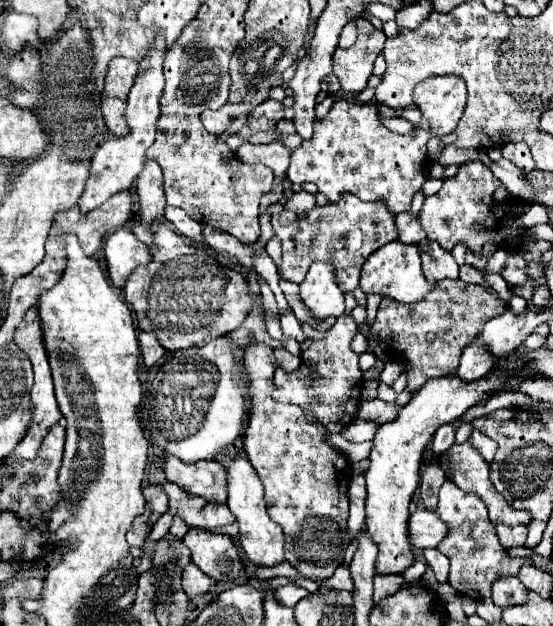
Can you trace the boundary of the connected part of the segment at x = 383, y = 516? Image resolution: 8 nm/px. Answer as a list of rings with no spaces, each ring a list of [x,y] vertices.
[[[497,371],[493,375],[483,377],[475,383],[459,383],[457,375],[449,375],[447,379],[431,379],[419,389],[419,395],[401,407],[399,415],[391,423],[383,423],[373,439],[373,449],[369,455],[369,469],[365,471],[367,481],[367,531],[379,547],[377,555],[377,573],[383,575],[399,575],[413,563],[411,545],[407,539],[407,519],[409,519],[409,503],[419,485],[419,469],[423,463],[425,449],[433,439],[435,431],[445,425],[457,421],[469,407],[487,399],[491,393],[501,389],[515,391],[515,383],[525,377],[521,371],[515,375],[507,375]]]

